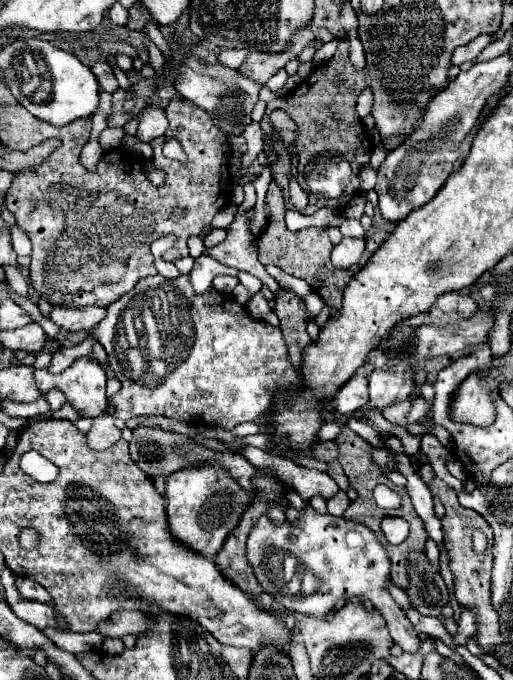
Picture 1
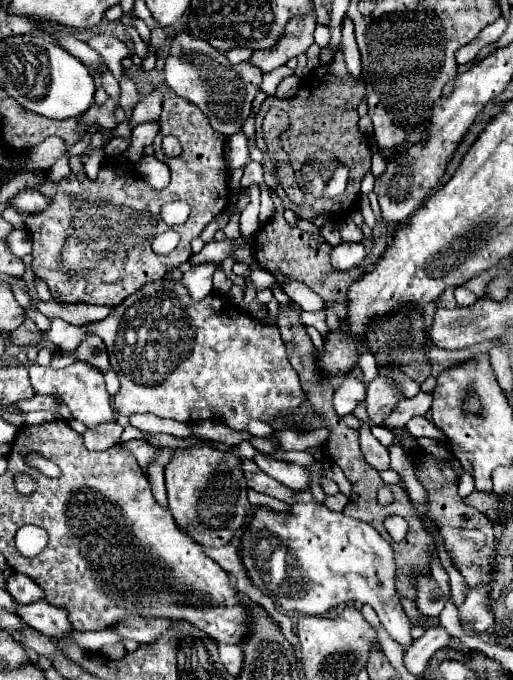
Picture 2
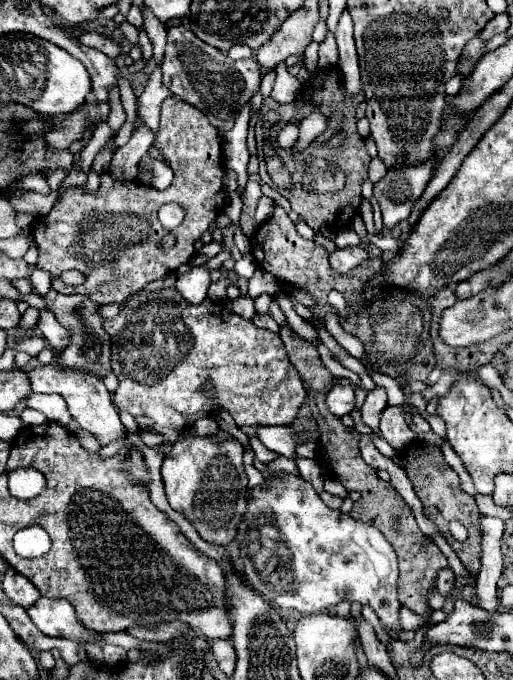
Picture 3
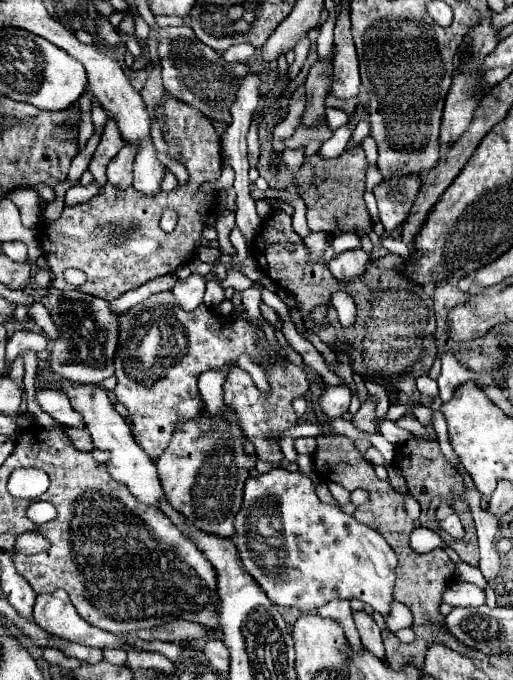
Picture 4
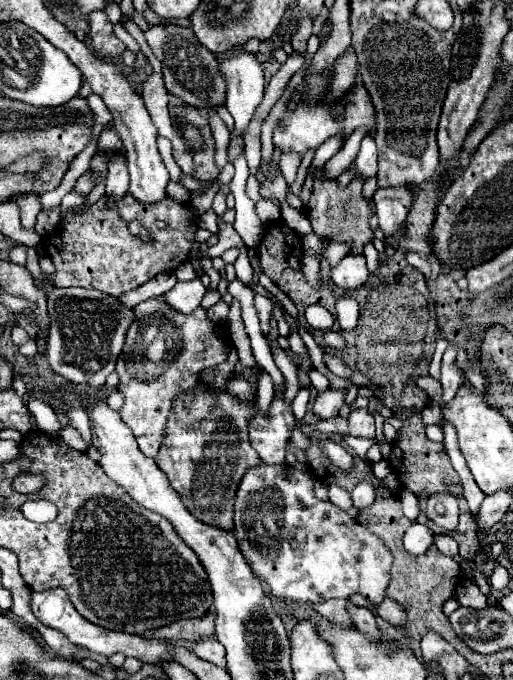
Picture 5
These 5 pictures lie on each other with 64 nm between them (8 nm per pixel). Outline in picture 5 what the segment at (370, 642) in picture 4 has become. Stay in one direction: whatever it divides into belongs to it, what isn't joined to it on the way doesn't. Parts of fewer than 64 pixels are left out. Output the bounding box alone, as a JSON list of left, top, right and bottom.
[348,602,380,640]

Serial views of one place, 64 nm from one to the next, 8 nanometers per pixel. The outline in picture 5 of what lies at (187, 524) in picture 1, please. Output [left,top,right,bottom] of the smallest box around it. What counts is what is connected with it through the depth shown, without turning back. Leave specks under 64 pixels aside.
[156,384,262,530]

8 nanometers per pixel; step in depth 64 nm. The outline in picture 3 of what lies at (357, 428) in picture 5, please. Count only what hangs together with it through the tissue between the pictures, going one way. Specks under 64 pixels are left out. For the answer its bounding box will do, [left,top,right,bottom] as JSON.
[362,386,388,430]

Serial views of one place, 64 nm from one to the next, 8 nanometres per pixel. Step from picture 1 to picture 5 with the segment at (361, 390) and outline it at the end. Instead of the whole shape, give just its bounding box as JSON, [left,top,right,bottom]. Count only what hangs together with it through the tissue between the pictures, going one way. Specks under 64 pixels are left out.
[314,390,346,418]

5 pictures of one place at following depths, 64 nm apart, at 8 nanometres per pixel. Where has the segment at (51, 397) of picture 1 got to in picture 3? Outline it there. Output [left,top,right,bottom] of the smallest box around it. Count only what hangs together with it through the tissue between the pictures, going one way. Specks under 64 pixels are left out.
[20,408,47,426]

